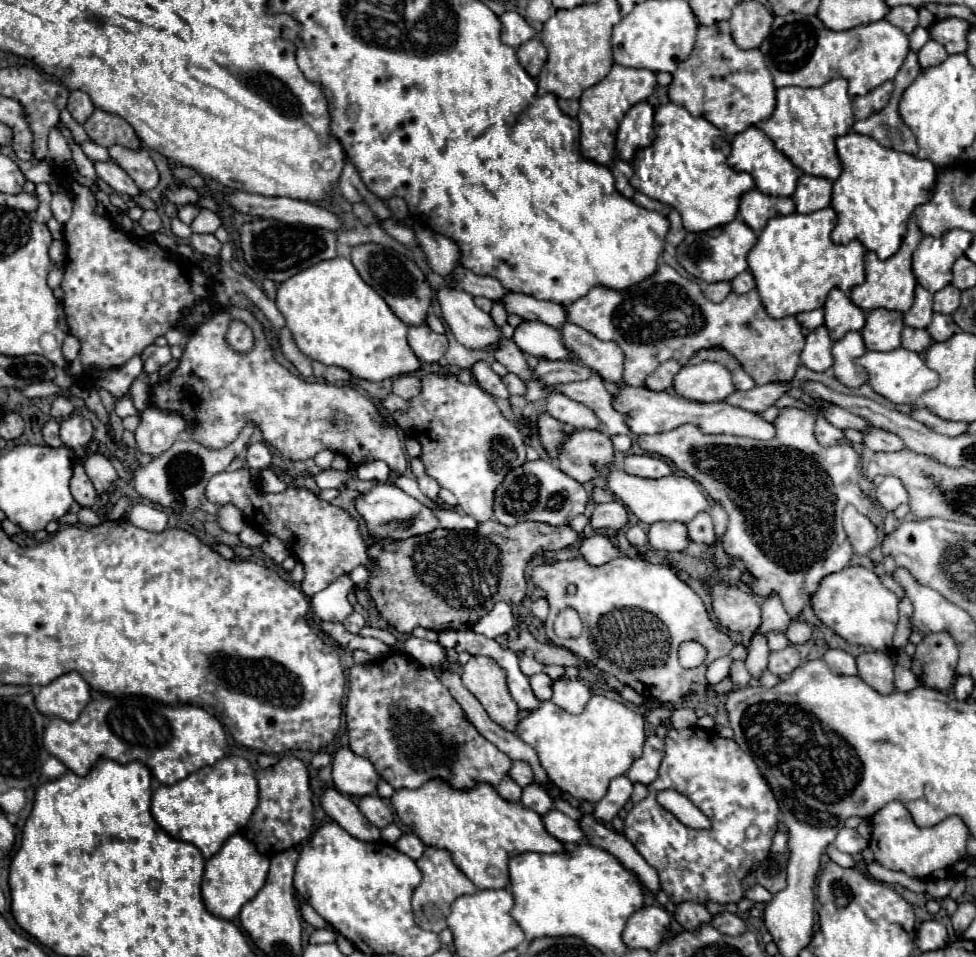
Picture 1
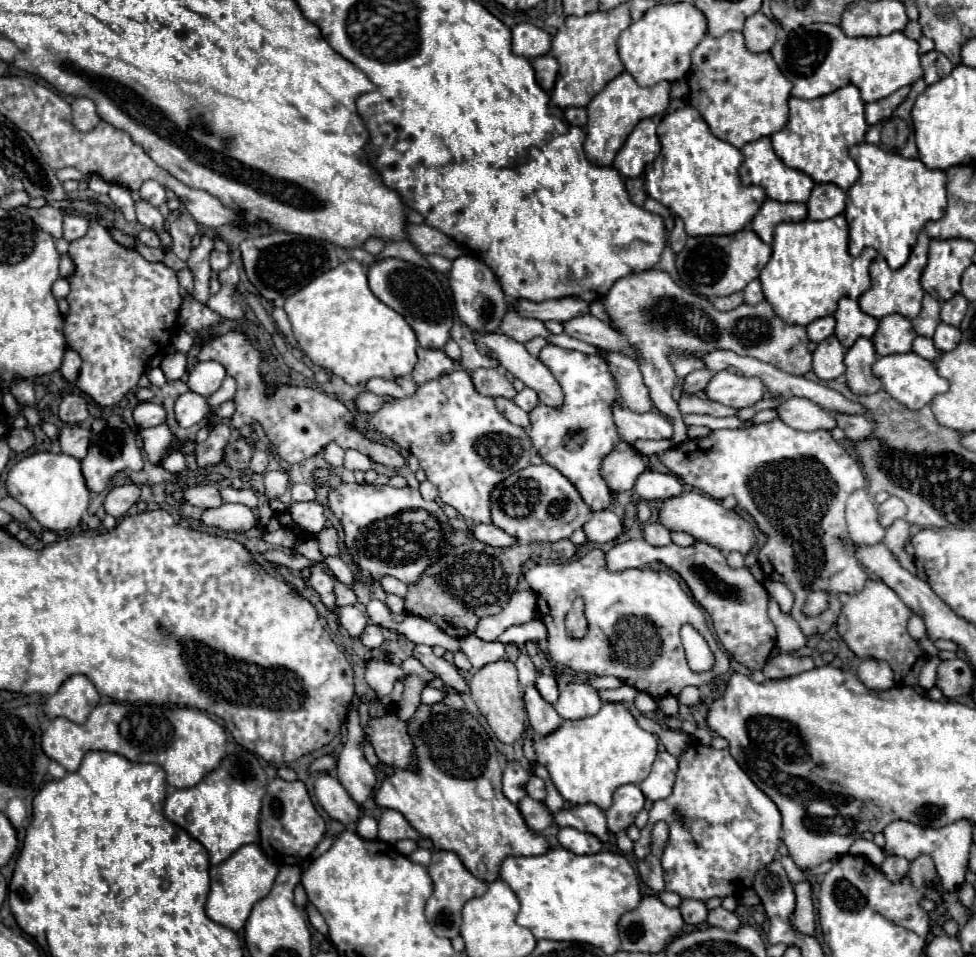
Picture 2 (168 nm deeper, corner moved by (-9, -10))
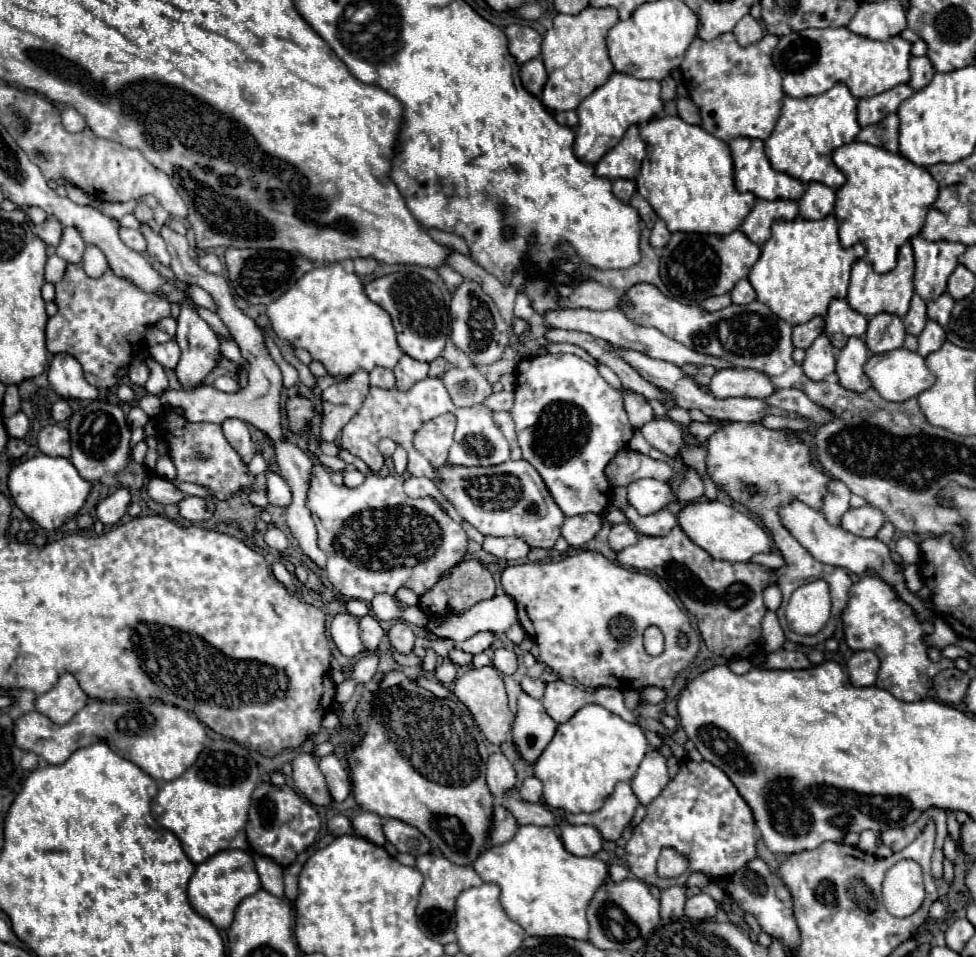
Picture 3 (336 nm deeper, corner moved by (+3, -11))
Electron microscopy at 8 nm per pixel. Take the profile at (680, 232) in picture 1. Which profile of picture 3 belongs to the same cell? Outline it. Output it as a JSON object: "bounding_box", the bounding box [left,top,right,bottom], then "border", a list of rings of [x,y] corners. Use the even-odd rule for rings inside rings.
{"bounding_box":[651,219,671,249],"border":[[[657,219],[657,223],[655,223],[655,227],[651,229],[651,245],[655,247],[655,249],[663,249],[667,243],[669,243],[669,239],[671,239],[671,233],[669,233],[669,229],[667,229],[667,225],[665,225],[665,221],[661,221],[661,219]]]}

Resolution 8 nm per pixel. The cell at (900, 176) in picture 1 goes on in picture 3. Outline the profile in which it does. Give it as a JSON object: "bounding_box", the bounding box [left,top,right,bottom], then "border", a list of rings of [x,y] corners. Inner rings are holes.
{"bounding_box":[833,141,939,273],"border":[[[861,141],[835,149],[833,163],[847,177],[847,183],[837,189],[835,201],[841,245],[853,247],[863,243],[867,249],[867,259],[877,273],[895,269],[899,247],[907,239],[915,237],[925,225],[927,211],[939,193],[937,181],[933,181],[925,167],[911,163],[907,157]]]}

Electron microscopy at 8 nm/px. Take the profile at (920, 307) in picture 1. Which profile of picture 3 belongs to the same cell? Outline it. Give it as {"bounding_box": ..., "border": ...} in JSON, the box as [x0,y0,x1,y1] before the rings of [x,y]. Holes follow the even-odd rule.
{"bounding_box":[903,293,927,335],"border":[[[917,293],[911,299],[911,307],[909,307],[909,313],[903,317],[903,323],[905,323],[907,333],[911,335],[919,335],[925,329],[925,323],[927,323],[925,301]]]}

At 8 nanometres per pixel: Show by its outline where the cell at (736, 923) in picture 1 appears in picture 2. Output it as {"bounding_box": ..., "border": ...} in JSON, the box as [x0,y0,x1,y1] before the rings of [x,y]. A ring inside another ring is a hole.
{"bounding_box":[707,908,739,932],"border":[[[715,908],[715,910],[709,910],[709,916],[707,916],[707,922],[711,926],[717,926],[717,928],[725,928],[729,932],[735,932],[739,928],[739,920],[735,916],[735,912],[729,912],[725,908]]]}

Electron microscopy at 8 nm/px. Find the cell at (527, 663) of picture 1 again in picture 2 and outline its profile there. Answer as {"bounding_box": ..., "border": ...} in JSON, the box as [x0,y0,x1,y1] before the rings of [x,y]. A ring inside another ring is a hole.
{"bounding_box":[515,654,537,686],"border":[[[519,654],[519,658],[515,660],[515,666],[517,666],[517,674],[519,674],[519,682],[523,686],[529,686],[529,684],[535,684],[535,678],[537,678],[537,668],[533,666],[531,658],[527,654]]]}

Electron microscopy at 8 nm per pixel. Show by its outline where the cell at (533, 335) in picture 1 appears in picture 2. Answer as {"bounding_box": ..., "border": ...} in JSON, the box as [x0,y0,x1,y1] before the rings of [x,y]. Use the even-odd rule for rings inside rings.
{"bounding_box":[529,344,621,512],"border":[[[547,344],[541,350],[539,360],[561,384],[563,404],[559,408],[535,406],[529,412],[531,442],[543,462],[557,468],[577,488],[583,502],[593,512],[605,510],[611,506],[611,490],[601,476],[601,462],[621,442],[613,422],[613,404],[621,398],[617,392],[617,382],[601,358],[583,352]]]}

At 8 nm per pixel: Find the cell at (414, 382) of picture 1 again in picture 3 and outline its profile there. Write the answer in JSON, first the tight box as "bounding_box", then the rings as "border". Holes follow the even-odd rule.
{"bounding_box":[369,367,395,389],"border":[[[375,367],[369,373],[369,385],[371,387],[379,387],[379,389],[393,389],[395,387],[395,377],[391,369],[383,369],[383,367]]]}

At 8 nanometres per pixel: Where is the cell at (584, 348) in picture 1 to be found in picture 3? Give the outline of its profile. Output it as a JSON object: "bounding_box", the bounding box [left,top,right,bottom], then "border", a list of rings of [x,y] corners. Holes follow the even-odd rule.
{"bounding_box":[621,389,655,429],"border":[[[621,389],[621,395],[623,395],[623,405],[629,415],[629,421],[635,429],[639,429],[643,423],[647,423],[655,417],[649,401],[645,397],[641,397],[639,393],[633,393],[629,389]]]}

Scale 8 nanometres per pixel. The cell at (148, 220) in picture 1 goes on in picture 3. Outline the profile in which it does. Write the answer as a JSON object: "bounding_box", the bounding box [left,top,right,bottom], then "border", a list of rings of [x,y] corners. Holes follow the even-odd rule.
{"bounding_box":[119,227,145,253],"border":[[[121,227],[121,229],[119,229],[119,237],[121,237],[123,243],[125,243],[127,247],[131,247],[133,251],[139,251],[139,253],[145,251],[145,239],[143,239],[143,235],[141,235],[139,231]]]}

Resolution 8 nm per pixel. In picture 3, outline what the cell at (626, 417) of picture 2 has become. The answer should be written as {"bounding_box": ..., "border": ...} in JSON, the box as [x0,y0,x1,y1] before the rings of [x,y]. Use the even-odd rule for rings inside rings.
{"bounding_box":[641,419,685,457],"border":[[[653,419],[647,421],[641,429],[641,435],[659,451],[667,453],[669,457],[679,457],[679,449],[685,443],[683,441],[683,429],[679,425],[675,425],[671,419]]]}

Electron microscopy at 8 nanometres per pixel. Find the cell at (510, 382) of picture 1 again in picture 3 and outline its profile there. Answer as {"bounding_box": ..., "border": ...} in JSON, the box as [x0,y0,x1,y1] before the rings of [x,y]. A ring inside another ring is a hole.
{"bounding_box":[443,365,493,407],"border":[[[475,365],[455,367],[443,375],[443,383],[457,407],[479,405],[493,393],[493,385],[487,381],[485,373]]]}

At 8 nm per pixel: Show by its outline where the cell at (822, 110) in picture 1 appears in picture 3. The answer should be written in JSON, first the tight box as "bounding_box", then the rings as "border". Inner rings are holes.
{"bounding_box":[765,83,861,189],"border":[[[837,83],[833,89],[805,99],[783,97],[781,117],[765,141],[765,153],[773,169],[787,173],[803,183],[819,181],[831,189],[839,189],[845,183],[845,175],[833,165],[833,149],[851,143],[861,131],[857,123],[857,99],[849,93],[847,85]]]}

